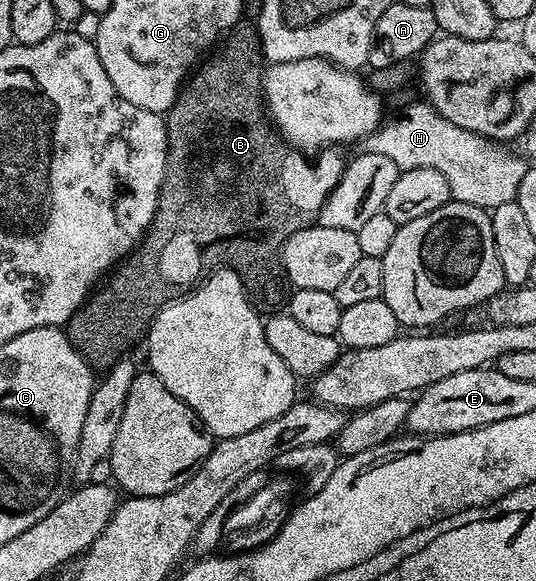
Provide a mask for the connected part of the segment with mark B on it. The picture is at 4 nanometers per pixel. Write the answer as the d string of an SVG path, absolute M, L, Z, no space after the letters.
M241 22L237 24L235 28L231 29L223 37L219 47L195 69L194 75L180 89L180 95L177 96L176 101L168 109L166 113L166 127L168 130L168 157L166 158L166 166L164 167L164 181L160 187L160 196L156 200L156 213L148 224L148 231L140 243L132 249L130 255L121 260L115 271L103 281L103 284L105 283L104 288L103 284L97 287L89 295L88 299L81 304L80 309L72 315L72 319L66 328L68 338L71 340L73 346L83 354L84 359L89 364L100 370L107 370L113 364L117 364L120 360L125 359L131 353L128 351L131 350L132 344L138 343L139 340L141 343L147 337L152 319L160 313L161 308L165 304L191 293L194 285L201 277L205 274L215 272L218 268L229 268L239 274L240 281L244 283L244 290L248 293L248 298L252 301L253 305L260 306L263 300L281 299L280 301L283 301L286 296L286 291L284 292L286 284L282 279L281 273L278 271L278 257L281 255L284 244L289 237L289 233L287 231L284 232L284 224L288 227L288 230L292 230L295 228L306 228L317 223L320 207L324 205L326 198L334 190L334 186L338 186L340 176L344 173L346 156L340 153L343 151L339 147L325 146L315 153L316 160L307 160L304 157L307 155L301 149L289 144L270 123L269 117L266 115L265 99L262 95L262 49L260 46L260 34L255 23L247 24L247 22Z

